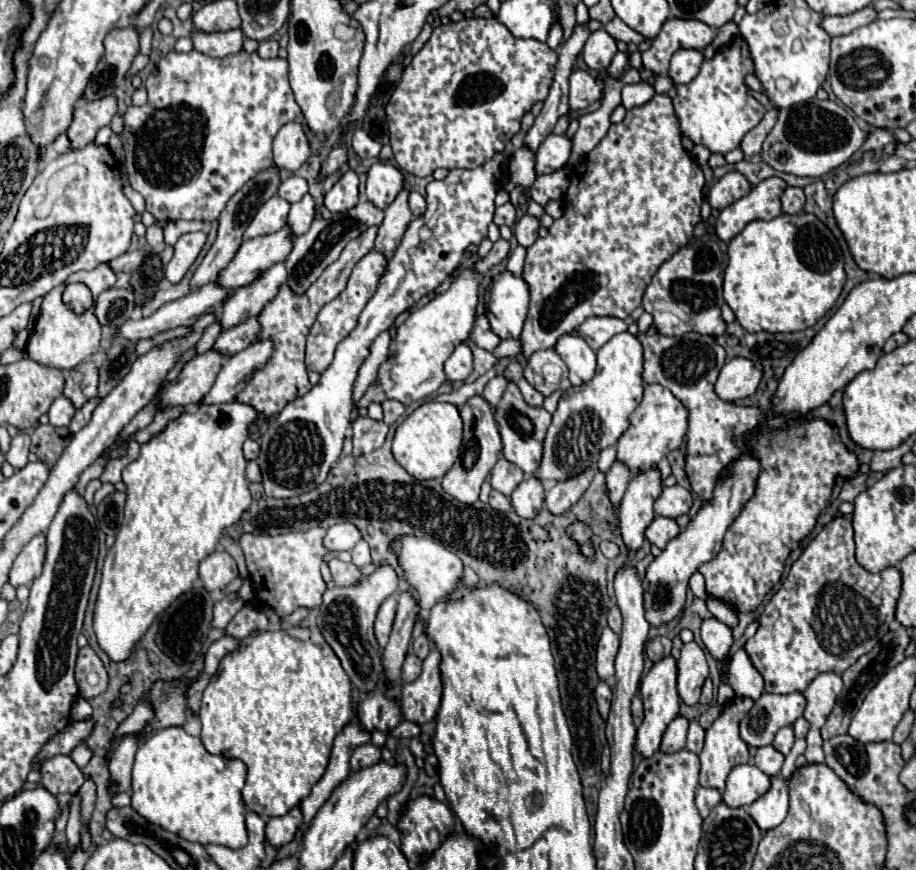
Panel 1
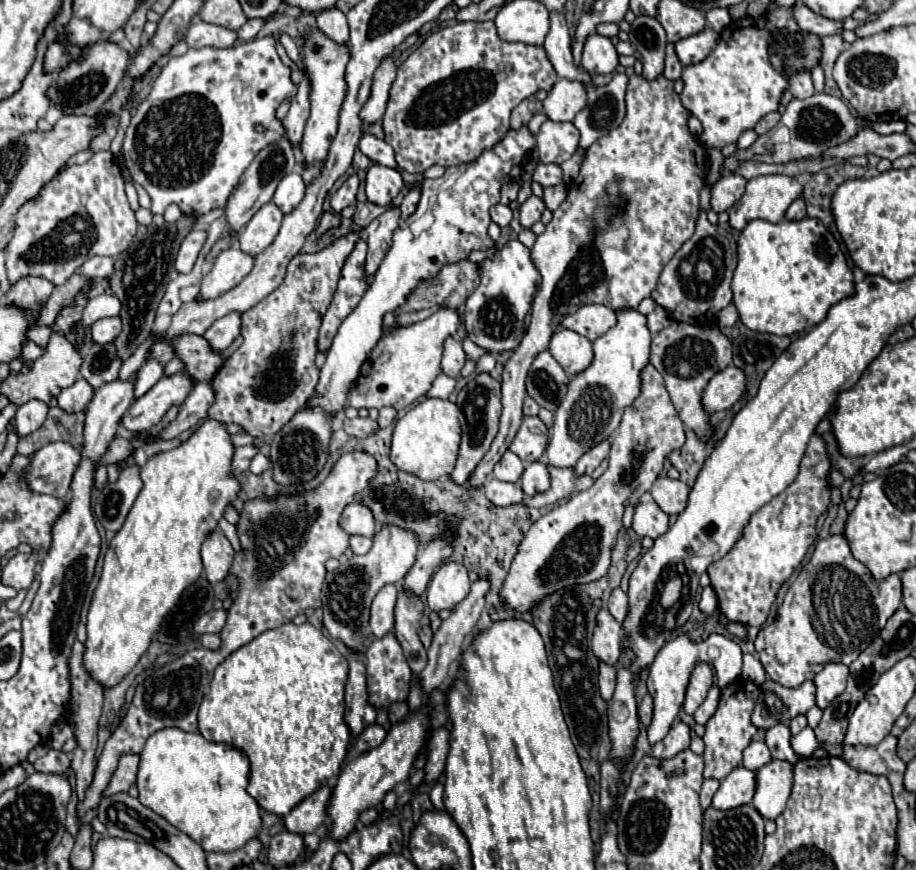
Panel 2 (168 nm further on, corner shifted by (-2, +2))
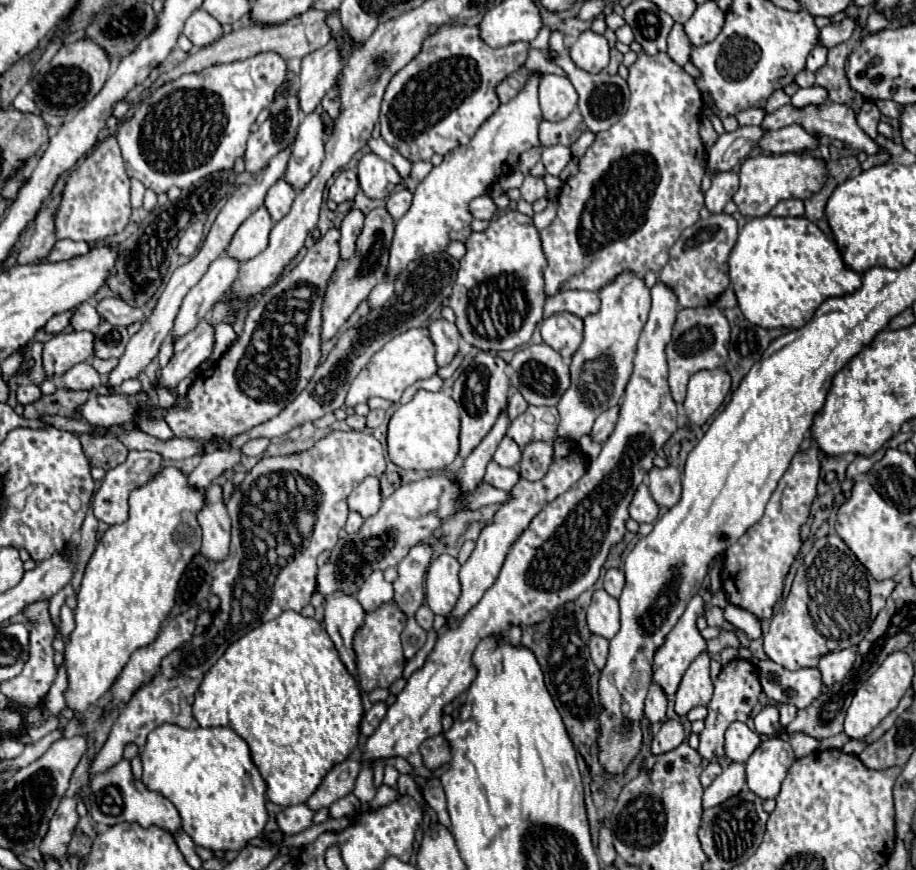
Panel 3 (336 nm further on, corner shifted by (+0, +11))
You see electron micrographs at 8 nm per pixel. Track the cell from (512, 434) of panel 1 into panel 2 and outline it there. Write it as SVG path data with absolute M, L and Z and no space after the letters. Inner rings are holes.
M524 416L516 438L510 444L510 450L524 462L538 462L548 444L548 430L538 416Z

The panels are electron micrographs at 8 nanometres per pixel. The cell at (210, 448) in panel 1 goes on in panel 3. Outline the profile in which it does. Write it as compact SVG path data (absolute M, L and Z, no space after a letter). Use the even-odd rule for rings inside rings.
M166 467L160 473L156 473L148 485L132 491L128 521L120 525L112 525L98 541L86 565L80 591L76 595L78 601L74 609L76 627L70 633L64 649L66 673L68 673L68 687L64 691L64 699L66 699L66 707L72 709L74 715L80 715L88 707L96 705L96 701L112 687L112 683L116 681L116 677L120 675L120 671L124 669L124 665L128 663L130 655L136 649L142 649L144 645L156 641L164 619L174 607L180 575L184 573L192 557L200 551L202 531L196 521L196 515L202 507L204 507L204 493L188 485L186 473L174 467Z

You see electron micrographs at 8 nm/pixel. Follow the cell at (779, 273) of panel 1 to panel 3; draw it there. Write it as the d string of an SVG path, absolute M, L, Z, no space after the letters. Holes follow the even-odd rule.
M756 217L744 225L728 257L730 283L744 317L764 329L800 329L828 297L854 293L862 275L846 269L836 243L806 217Z

